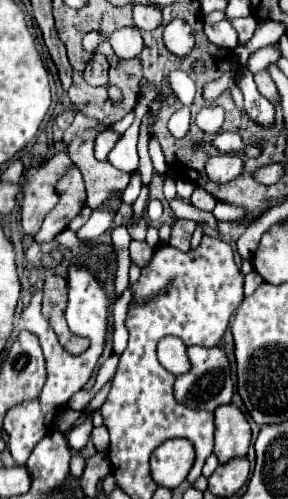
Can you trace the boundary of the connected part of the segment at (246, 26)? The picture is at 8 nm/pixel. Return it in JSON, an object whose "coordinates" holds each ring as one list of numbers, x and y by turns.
{"coordinates":[[253,16,249,18,237,18,237,20,229,20,231,26,235,28,237,36,239,36,239,44,247,44,247,40,253,38,253,32,257,28,257,22]]}

